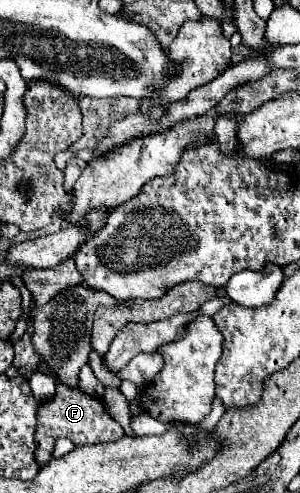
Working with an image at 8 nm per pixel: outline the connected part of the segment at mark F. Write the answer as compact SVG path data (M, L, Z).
M57 387L57 393L51 401L39 405L37 413L37 433L35 433L35 459L39 465L45 465L53 457L53 447L59 437L71 439L75 445L89 445L89 443L107 443L123 437L121 425L111 419L111 415L105 409L105 403L97 397L89 397L83 391L69 389L69 387Z

